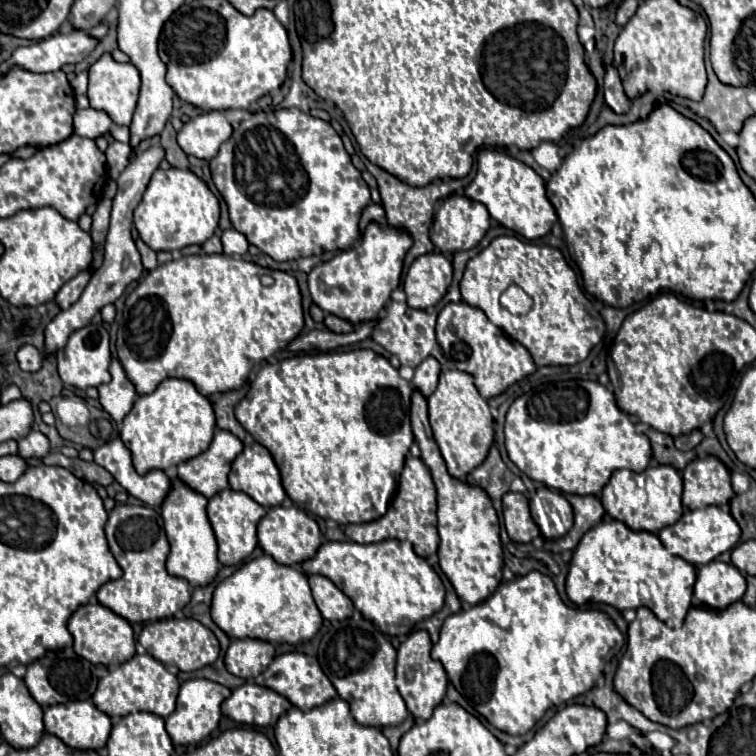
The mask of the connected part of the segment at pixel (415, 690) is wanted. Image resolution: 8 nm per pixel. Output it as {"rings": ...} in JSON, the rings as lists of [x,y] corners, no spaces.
{"rings":[[[414,631],[412,635],[408,635],[408,639],[398,649],[396,685],[398,685],[398,691],[400,691],[408,711],[416,719],[428,719],[432,715],[434,707],[440,705],[440,701],[444,699],[446,687],[448,687],[448,675],[446,675],[442,663],[434,661],[430,657],[430,649],[432,649],[432,641],[430,641],[428,631]]]}

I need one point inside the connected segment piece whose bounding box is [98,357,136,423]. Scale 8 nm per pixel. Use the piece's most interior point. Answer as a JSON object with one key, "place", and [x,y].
{"place":[116,397]}

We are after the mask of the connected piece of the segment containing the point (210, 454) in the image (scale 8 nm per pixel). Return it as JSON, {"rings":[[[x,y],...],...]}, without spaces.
{"rings":[[[216,429],[210,447],[204,453],[178,465],[178,479],[196,493],[212,497],[228,487],[228,471],[240,451],[242,441],[238,437]]]}

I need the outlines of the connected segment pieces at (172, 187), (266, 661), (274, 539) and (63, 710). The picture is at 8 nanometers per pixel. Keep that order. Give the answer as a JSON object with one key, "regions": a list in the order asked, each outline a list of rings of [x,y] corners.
{"regions":[[[[156,169],[150,185],[134,211],[134,225],[140,239],[154,251],[174,251],[188,245],[202,245],[218,229],[220,203],[208,185],[190,169]]],[[[234,639],[224,655],[226,669],[246,681],[260,675],[274,659],[274,647],[260,639]]],[[[270,507],[268,513],[258,523],[258,543],[260,547],[278,563],[282,565],[294,565],[302,563],[304,559],[310,559],[316,549],[320,547],[320,529],[318,523],[302,509],[298,507]]],[[[72,701],[44,709],[46,733],[60,737],[72,749],[100,749],[110,737],[110,717],[92,701]]]]}

